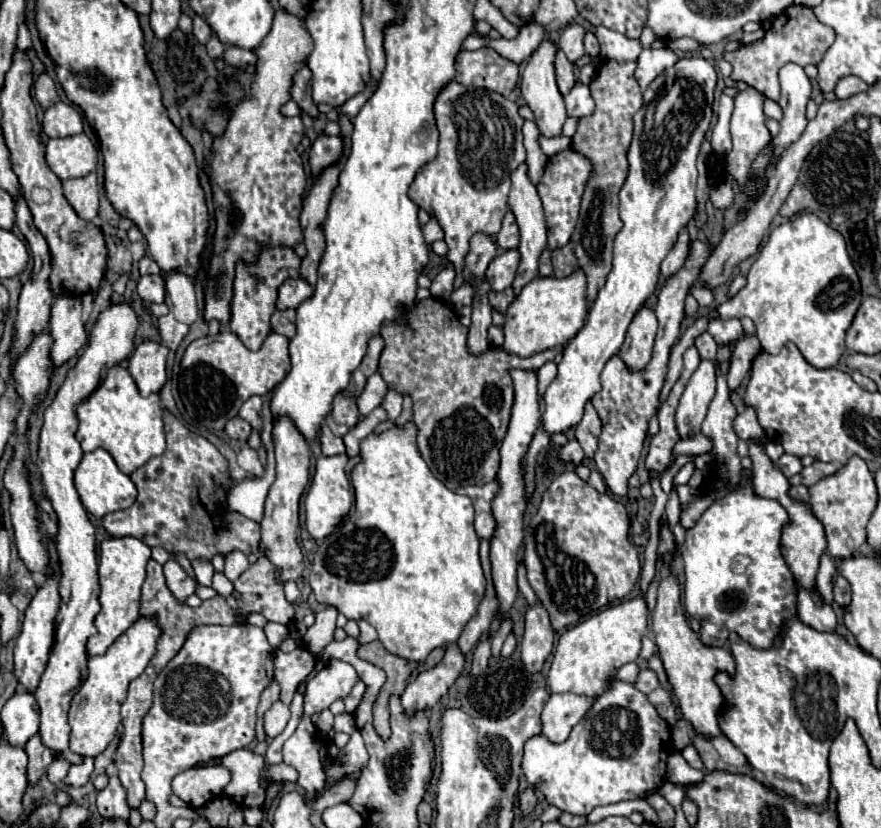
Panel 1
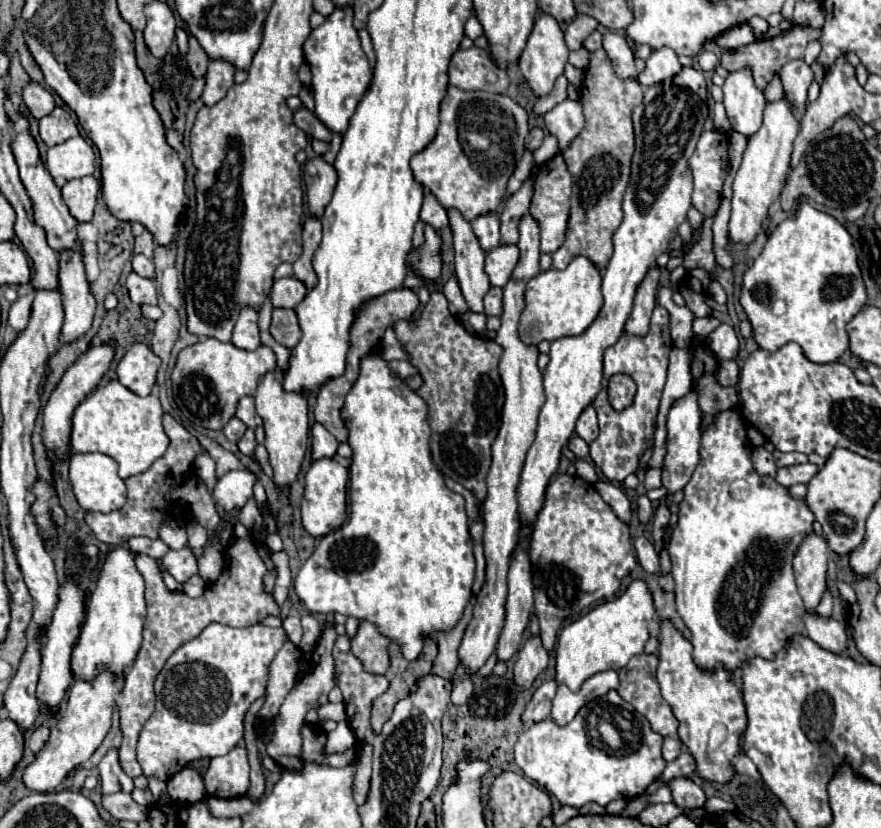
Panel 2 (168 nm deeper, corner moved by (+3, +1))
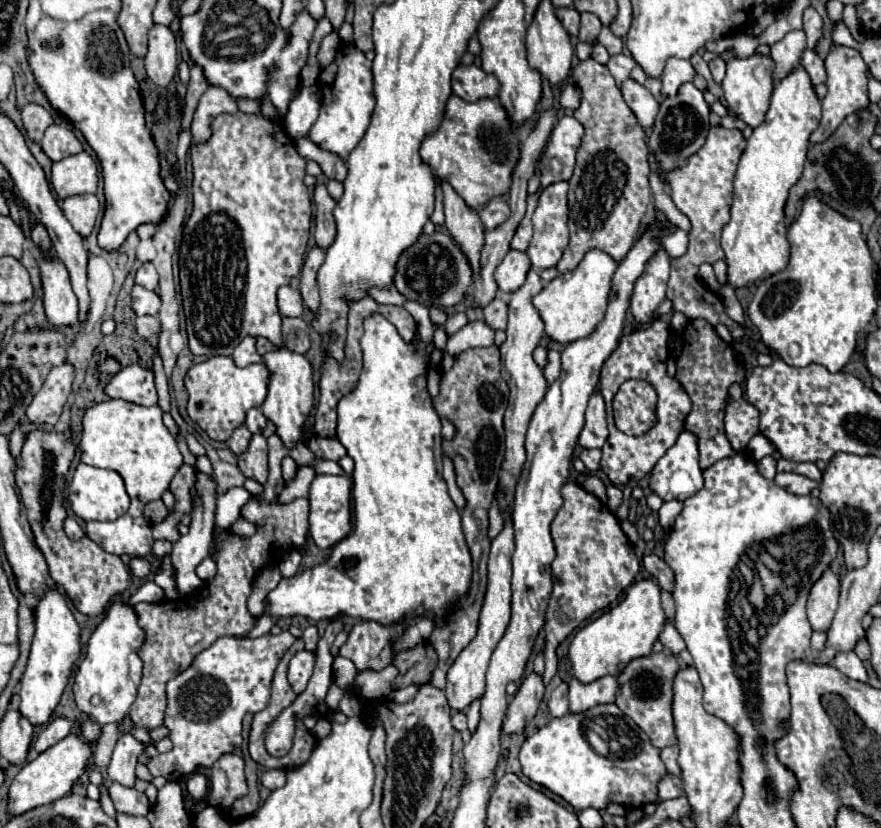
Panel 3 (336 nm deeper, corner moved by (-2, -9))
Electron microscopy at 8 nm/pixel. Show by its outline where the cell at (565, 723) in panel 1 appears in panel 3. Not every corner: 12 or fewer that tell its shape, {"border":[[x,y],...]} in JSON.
{"border":[[616,678],[570,680],[570,714],[616,700]]}

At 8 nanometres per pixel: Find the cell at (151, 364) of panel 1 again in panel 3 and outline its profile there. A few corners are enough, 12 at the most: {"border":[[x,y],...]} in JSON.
{"border":[[122,368],[106,386],[110,398],[154,406],[154,372]]}

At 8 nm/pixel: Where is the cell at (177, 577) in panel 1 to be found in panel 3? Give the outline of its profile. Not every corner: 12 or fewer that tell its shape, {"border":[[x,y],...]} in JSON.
{"border":[[196,474],[190,532],[170,554],[180,596],[204,586],[196,566],[214,538],[216,484]]}

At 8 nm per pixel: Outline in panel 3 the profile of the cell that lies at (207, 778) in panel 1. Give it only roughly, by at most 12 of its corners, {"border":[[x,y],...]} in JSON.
{"border":[[194,774],[186,782],[188,796],[202,800],[208,782],[202,774]]}

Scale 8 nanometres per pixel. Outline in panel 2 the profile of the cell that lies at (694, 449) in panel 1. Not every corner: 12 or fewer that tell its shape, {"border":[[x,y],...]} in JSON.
{"border":[[649,468],[645,474],[645,488],[661,486],[661,470]]}

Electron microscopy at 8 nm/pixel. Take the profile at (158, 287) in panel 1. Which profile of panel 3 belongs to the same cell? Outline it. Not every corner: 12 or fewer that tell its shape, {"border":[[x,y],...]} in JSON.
{"border":[[132,288],[136,316],[156,316],[162,300],[156,292]]}

